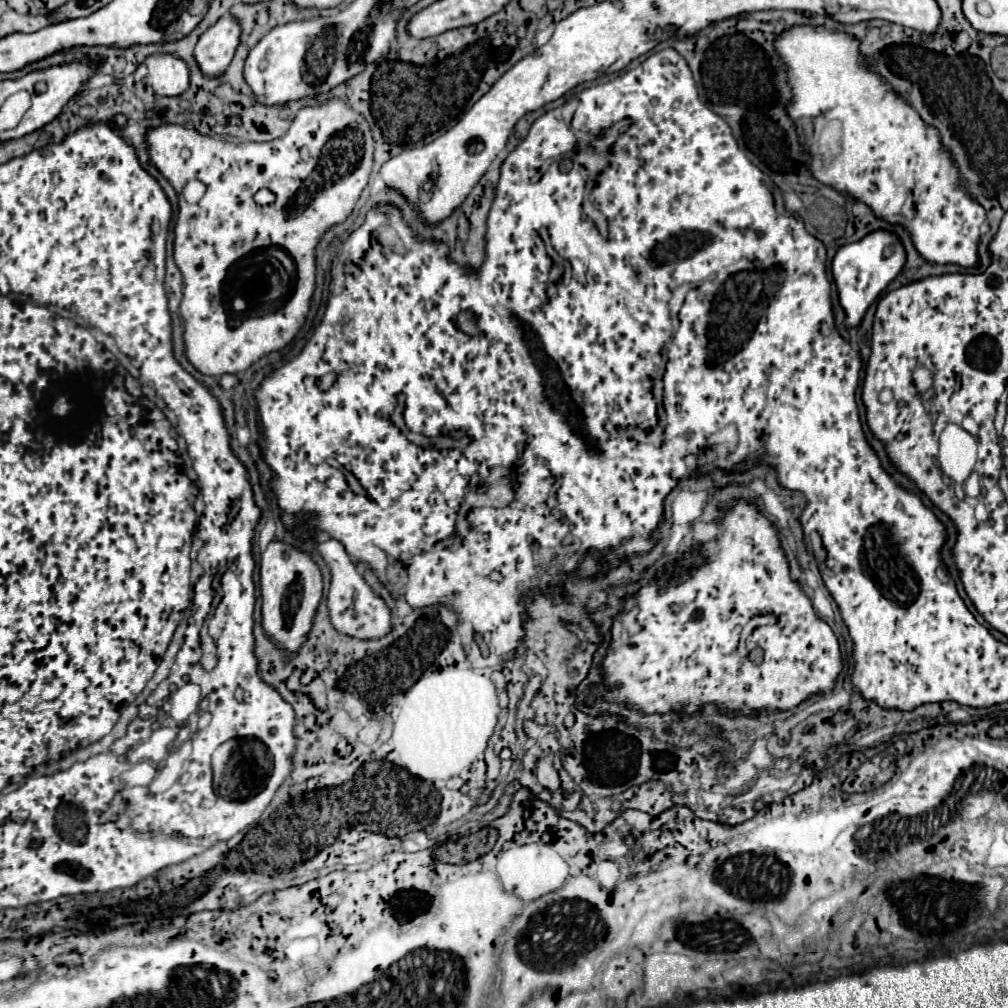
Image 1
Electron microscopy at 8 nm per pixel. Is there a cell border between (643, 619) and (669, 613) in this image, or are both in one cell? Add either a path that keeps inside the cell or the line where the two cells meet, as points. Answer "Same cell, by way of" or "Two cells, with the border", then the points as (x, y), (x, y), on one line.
Same cell, by way of (648, 609)

